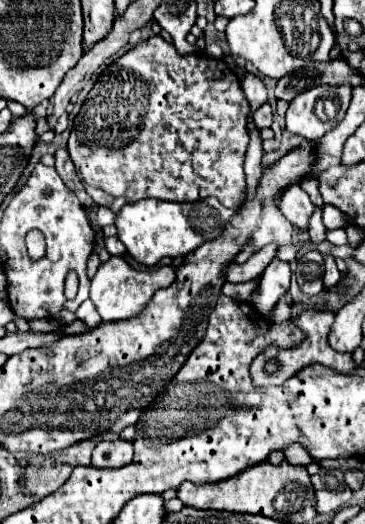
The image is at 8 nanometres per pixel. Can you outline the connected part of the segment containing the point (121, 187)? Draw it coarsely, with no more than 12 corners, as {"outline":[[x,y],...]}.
{"outline":[[155,35],[73,119],[83,183],[123,205],[239,209],[249,101]]}

